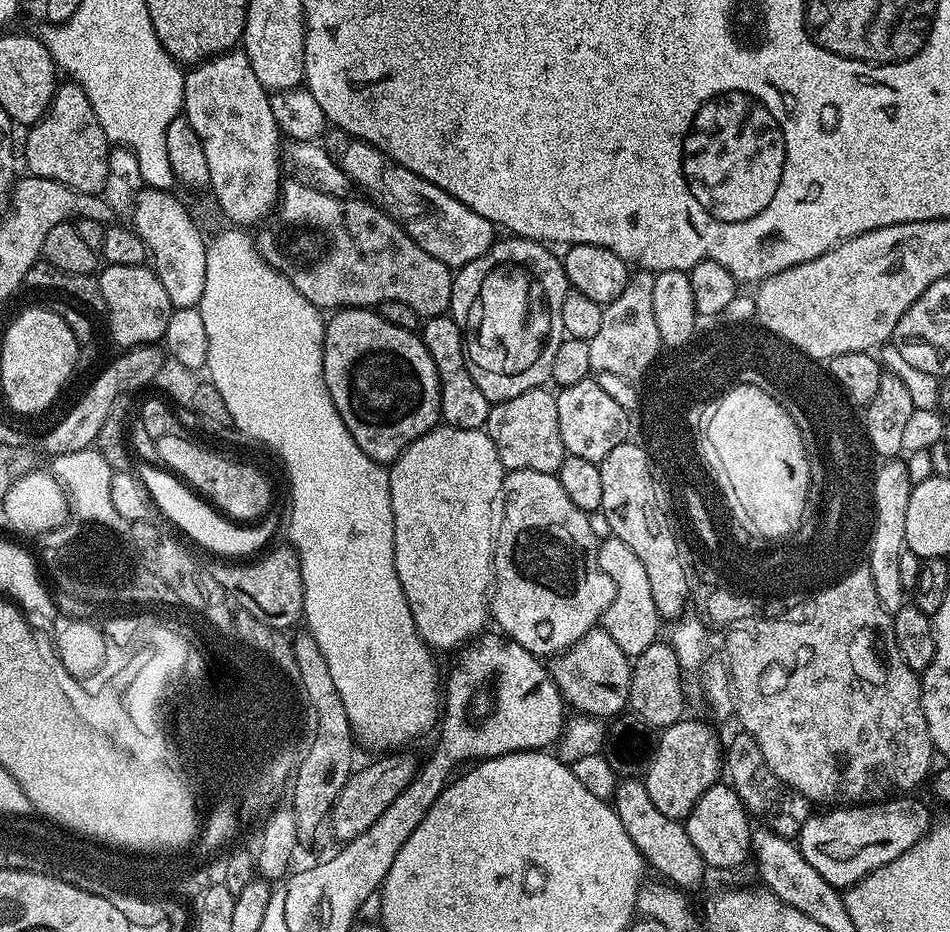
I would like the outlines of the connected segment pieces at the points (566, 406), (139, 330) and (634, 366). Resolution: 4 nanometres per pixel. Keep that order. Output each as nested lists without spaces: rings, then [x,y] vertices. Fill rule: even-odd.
[[[594,380],[574,382],[574,386],[559,389],[555,397],[558,402],[558,430],[562,430],[565,453],[599,464],[610,450],[614,450],[614,446],[628,440],[628,420],[624,406],[617,402],[605,385],[603,388]]]
[[[107,265],[100,276],[100,296],[108,311],[108,332],[117,344],[117,349],[127,350],[141,346],[152,346],[163,341],[167,323],[174,311],[170,294],[151,267]]]
[[[633,271],[626,282],[626,290],[622,290],[614,302],[603,305],[602,326],[598,334],[588,341],[593,373],[605,372],[608,378],[636,378],[649,371],[648,366],[662,351],[658,323],[655,322],[652,307],[654,280],[655,275],[651,272]]]

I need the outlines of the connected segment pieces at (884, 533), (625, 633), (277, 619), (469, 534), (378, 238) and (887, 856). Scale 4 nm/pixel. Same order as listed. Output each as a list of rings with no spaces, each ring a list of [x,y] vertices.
[[[903,459],[880,474],[876,486],[878,512],[872,517],[872,529],[868,537],[866,559],[874,582],[875,593],[885,609],[893,614],[906,604],[906,589],[899,581],[898,558],[905,551],[906,506],[909,502],[912,483],[909,480],[906,463]]]
[[[609,535],[608,540],[599,541],[598,566],[614,582],[614,602],[604,611],[602,627],[610,638],[622,648],[629,658],[634,658],[646,650],[646,646],[657,643],[656,631],[662,625],[662,618],[654,606],[654,598],[650,595],[650,577],[647,576],[642,562],[634,555],[634,550],[626,546],[617,536]]]
[[[288,546],[267,552],[247,562],[220,562],[224,564],[211,565],[210,571],[225,593],[241,609],[249,611],[254,618],[258,618],[258,621],[270,628],[288,630],[295,620],[299,621],[304,615],[304,587],[300,577],[300,560],[295,551]]]
[[[431,428],[391,465],[388,481],[394,510],[394,566],[416,623],[416,633],[429,649],[459,649],[481,635],[484,623],[489,623],[489,592],[494,582],[494,513],[504,491],[505,475],[494,442],[487,431],[478,428]]]
[[[288,182],[280,189],[280,199],[267,220],[255,229],[256,248],[271,268],[278,270],[315,308],[343,310],[379,306],[382,302],[406,302],[417,317],[445,315],[452,307],[453,269],[438,258],[426,254],[418,242],[414,242],[395,224],[383,208],[364,200],[350,200],[332,196],[310,186]]]
[[[893,798],[867,806],[836,806],[821,811],[824,812],[821,816],[809,815],[798,837],[799,850],[806,862],[810,862],[810,866],[814,866],[822,878],[826,878],[826,882],[833,884],[837,890],[847,890],[863,876],[869,876],[874,870],[886,866],[910,850],[910,846],[914,846],[930,831],[927,806],[920,800],[908,799],[912,798]]]

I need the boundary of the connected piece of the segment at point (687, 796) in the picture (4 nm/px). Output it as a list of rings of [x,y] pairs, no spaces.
[[[691,718],[679,720],[678,723],[663,729],[659,736],[660,741],[658,739],[655,741],[652,761],[642,777],[642,783],[650,794],[650,802],[654,802],[654,806],[658,806],[658,810],[662,810],[666,818],[683,821],[691,814],[692,807],[696,805],[698,798],[702,798],[702,794],[706,794],[706,790],[710,790],[710,786],[714,786],[721,779],[722,740],[720,744],[719,738],[706,725]]]

